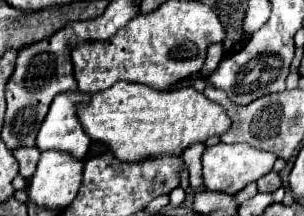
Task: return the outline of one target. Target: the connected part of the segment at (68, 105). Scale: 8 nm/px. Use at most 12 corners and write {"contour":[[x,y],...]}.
{"contour":[[79,91],[57,95],[37,133],[39,151],[75,157]]}

